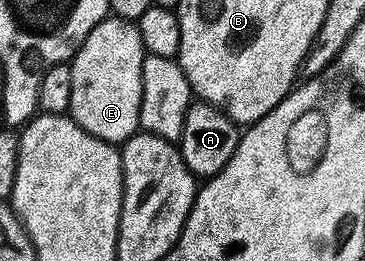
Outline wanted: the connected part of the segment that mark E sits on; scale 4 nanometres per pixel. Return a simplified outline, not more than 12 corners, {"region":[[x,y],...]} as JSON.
{"region":[[108,16],[69,63],[69,114],[112,144],[140,129],[145,47]]}

